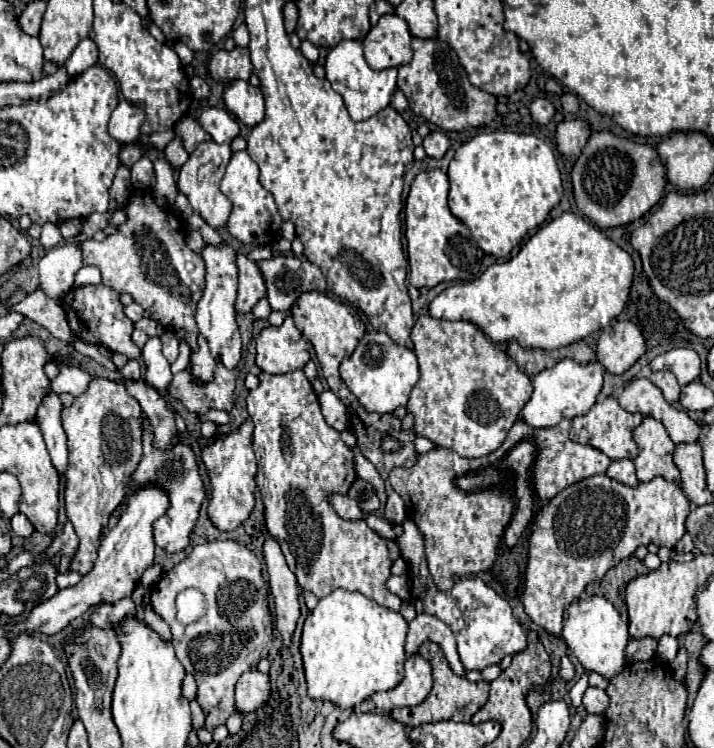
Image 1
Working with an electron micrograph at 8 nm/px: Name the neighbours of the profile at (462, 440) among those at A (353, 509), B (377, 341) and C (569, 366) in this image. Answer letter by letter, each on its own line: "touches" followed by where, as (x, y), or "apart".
A: apart
B: touches (419, 375)
C: touches (528, 399)

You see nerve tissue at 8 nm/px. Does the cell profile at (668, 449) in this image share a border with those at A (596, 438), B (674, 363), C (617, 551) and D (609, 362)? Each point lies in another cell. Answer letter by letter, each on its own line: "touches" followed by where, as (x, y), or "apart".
A: touches (635, 440)
B: apart
C: touches (660, 479)
D: apart

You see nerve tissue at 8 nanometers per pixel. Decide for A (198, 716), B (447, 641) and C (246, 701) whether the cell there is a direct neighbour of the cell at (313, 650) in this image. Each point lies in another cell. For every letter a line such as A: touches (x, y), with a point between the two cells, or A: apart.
A: apart
B: touches (405, 639)
C: apart

